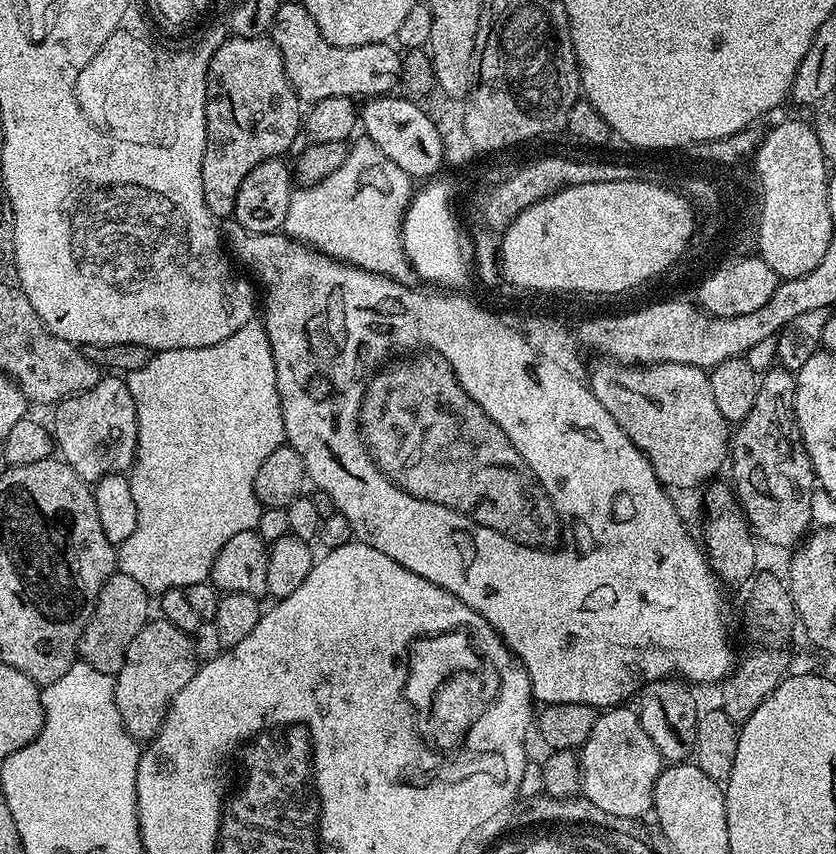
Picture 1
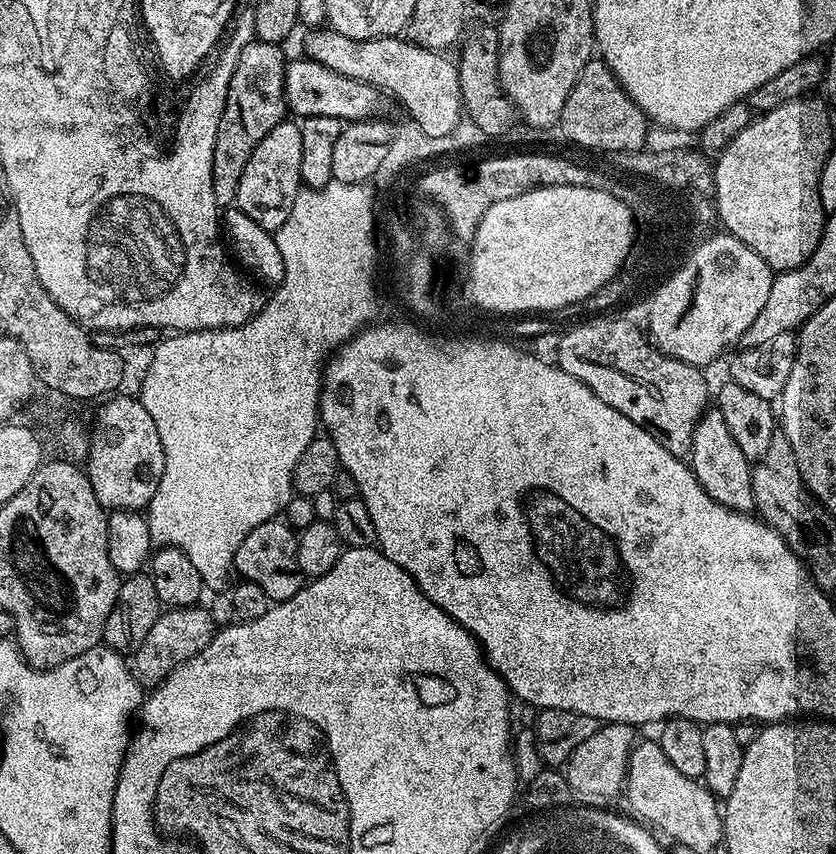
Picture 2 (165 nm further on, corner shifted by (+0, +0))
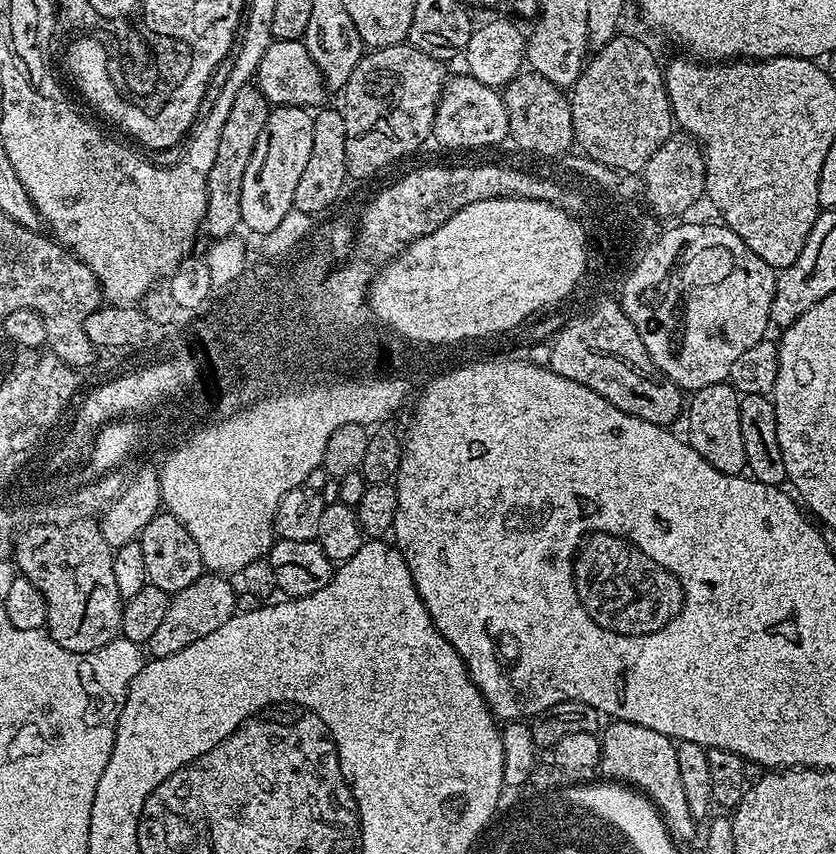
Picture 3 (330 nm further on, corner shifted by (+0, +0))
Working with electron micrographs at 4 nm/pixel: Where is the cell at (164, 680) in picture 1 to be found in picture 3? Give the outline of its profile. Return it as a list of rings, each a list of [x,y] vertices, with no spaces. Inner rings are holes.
[[[220,574],[199,576],[186,590],[175,593],[168,601],[168,609],[158,630],[148,639],[146,648],[153,657],[178,654],[178,650],[186,650],[190,642],[198,642],[198,638],[206,638],[206,634],[218,630],[222,622],[235,616],[237,589],[232,589],[231,579]]]

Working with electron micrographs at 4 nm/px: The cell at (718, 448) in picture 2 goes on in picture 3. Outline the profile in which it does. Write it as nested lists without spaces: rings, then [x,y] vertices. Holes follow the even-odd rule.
[[[725,382],[697,388],[691,393],[692,405],[687,405],[686,421],[688,430],[686,439],[714,470],[727,476],[741,475],[747,469],[746,446],[742,446],[742,422],[740,421],[740,393]]]

